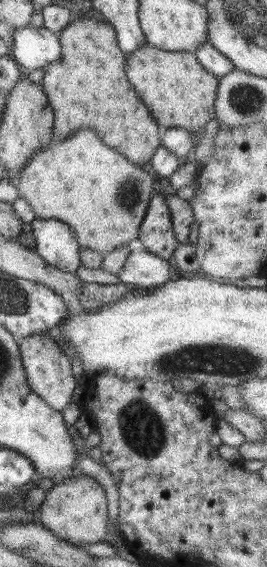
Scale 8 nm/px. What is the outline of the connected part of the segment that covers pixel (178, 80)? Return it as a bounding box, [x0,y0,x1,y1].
[125,43,218,135]

